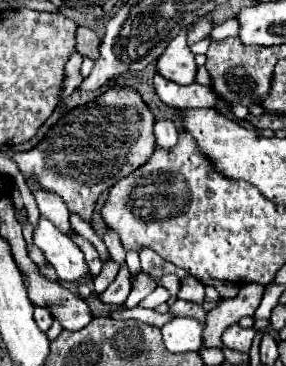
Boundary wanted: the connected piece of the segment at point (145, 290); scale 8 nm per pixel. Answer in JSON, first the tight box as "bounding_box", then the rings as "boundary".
{"bounding_box":[125,273,158,308],"boundary":[[[139,273],[134,277],[131,292],[125,302],[127,308],[136,307],[141,300],[158,286],[157,282],[147,274]]]}

